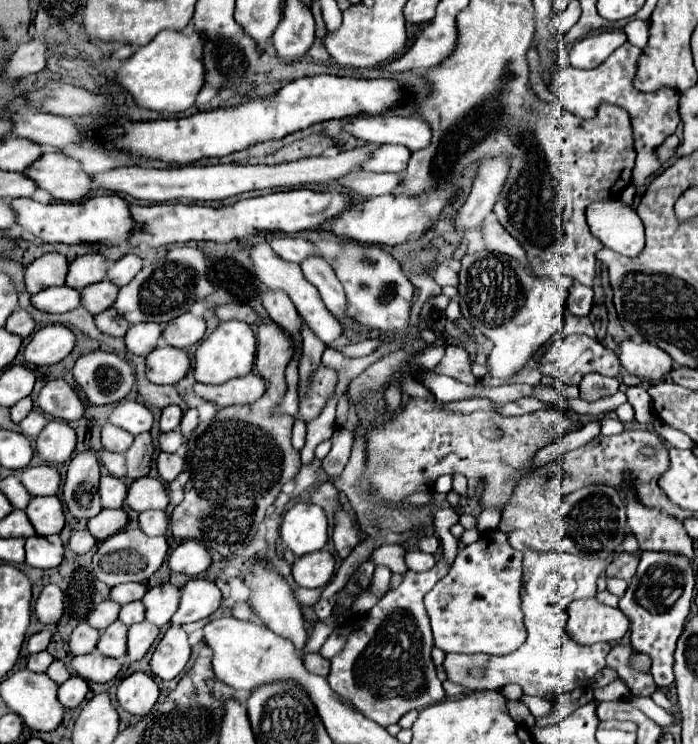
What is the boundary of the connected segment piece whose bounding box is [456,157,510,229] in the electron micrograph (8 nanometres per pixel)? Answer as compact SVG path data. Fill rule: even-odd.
M488 157L480 161L470 195L456 215L456 225L460 229L480 227L484 217L492 211L494 203L498 201L508 171L510 171L510 161L506 157Z

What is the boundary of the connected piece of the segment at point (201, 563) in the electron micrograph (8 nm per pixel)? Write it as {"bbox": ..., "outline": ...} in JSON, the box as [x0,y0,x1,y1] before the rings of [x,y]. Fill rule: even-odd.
{"bbox":[168,539,212,577],"outline":[[[194,539],[182,541],[168,557],[168,567],[174,573],[184,573],[192,577],[198,573],[204,573],[210,567],[210,563],[212,563],[212,557],[208,549]]]}

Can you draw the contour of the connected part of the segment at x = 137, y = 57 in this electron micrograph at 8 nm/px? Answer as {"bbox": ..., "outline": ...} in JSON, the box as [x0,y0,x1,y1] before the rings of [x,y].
{"bbox":[118,29,204,113],"outline":[[[164,29],[160,31],[146,47],[140,47],[124,65],[118,69],[118,81],[120,85],[134,95],[134,101],[140,107],[154,109],[154,111],[168,111],[168,113],[180,113],[194,105],[196,95],[200,93],[204,85],[204,53],[202,53],[202,37],[198,37],[196,31],[190,35],[186,31],[172,31]]]}

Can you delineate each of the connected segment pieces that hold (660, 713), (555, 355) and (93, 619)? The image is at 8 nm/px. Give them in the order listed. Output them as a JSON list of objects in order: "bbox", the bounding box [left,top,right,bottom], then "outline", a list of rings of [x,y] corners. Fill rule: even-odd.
[{"bbox":[628,697,676,727],"outline":[[[630,697],[628,699],[634,707],[638,707],[640,711],[644,711],[650,719],[654,719],[658,725],[662,725],[662,727],[670,727],[670,725],[674,725],[676,721],[662,709],[662,707],[658,707],[650,697]]]},{"bbox":[540,335,622,385],"outline":[[[568,335],[568,337],[562,337],[560,341],[556,341],[550,347],[550,351],[542,357],[540,371],[544,375],[560,379],[564,385],[580,385],[582,377],[588,375],[588,373],[600,373],[600,375],[608,375],[608,377],[618,377],[620,371],[622,371],[622,365],[618,361],[616,353],[610,351],[608,347],[604,347],[600,341],[590,339],[588,335]]]},{"bbox":[88,599,120,631],"outline":[[[106,599],[106,601],[102,601],[102,603],[88,615],[88,623],[102,631],[102,629],[106,629],[114,619],[118,619],[118,613],[120,613],[120,605],[114,603],[112,599]]]}]

